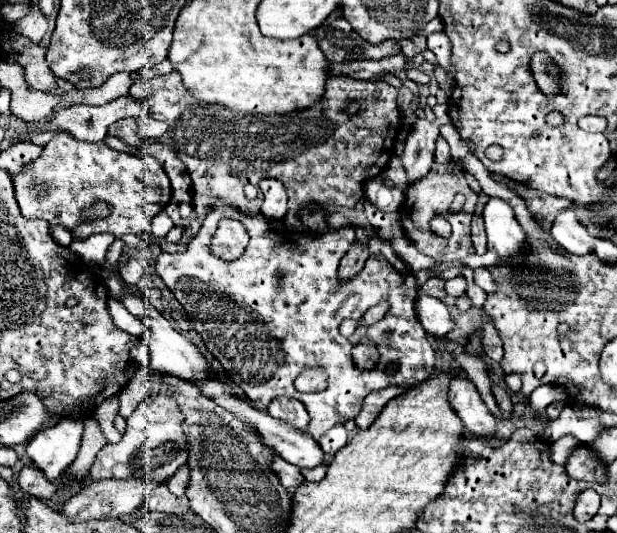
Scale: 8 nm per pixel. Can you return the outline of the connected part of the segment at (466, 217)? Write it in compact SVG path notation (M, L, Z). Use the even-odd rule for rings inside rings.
M435 161L433 169L423 179L417 179L407 187L405 205L401 209L401 223L403 223L405 235L415 243L417 251L431 251L431 247L433 247L433 239L431 239L433 231L429 227L429 219L432 219L436 214L442 214L455 230L467 228L468 224L463 223L471 223L474 216L474 206L478 198L478 194L468 186L465 171L457 161L447 161L447 163L437 163ZM457 193L462 193L465 196L466 203L461 212L452 214L449 209Z

